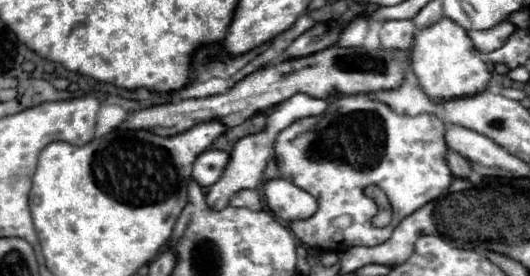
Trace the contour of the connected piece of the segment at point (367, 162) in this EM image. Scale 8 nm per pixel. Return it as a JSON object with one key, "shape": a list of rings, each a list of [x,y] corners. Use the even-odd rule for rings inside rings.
{"shape":[[[366,95],[338,97],[320,117],[294,121],[290,129],[286,127],[276,137],[278,171],[318,201],[312,217],[290,221],[294,235],[308,247],[334,253],[344,253],[344,249],[354,245],[374,247],[390,239],[390,233],[404,217],[434,201],[450,187],[452,173],[444,157],[446,129],[448,125],[438,115],[400,115],[386,103]],[[368,185],[380,187],[392,203],[394,217],[384,229],[372,225],[378,209],[362,193]],[[344,217],[348,217],[348,223],[342,221]]]}

